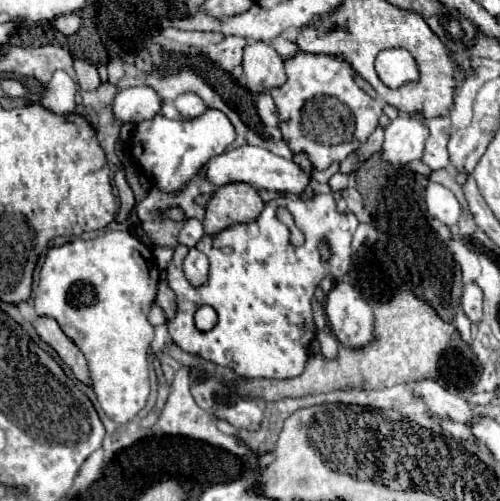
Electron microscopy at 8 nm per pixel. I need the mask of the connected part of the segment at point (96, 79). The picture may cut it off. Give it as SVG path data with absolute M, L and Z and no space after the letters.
M74 60L76 79L82 91L89 91L98 88L102 83L97 68L84 60Z

